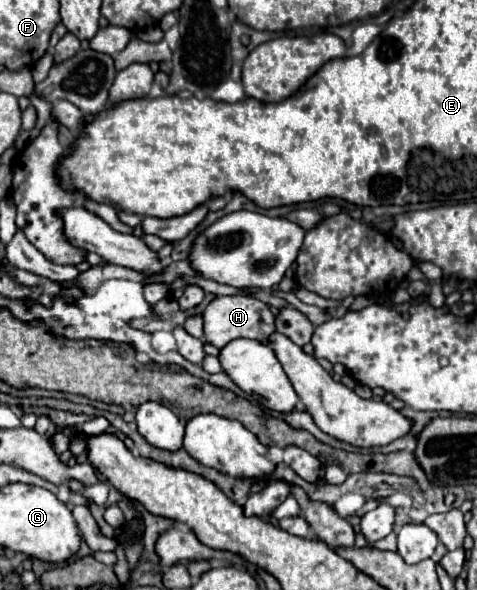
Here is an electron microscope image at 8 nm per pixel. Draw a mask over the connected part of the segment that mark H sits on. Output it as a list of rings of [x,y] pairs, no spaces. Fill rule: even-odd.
[[[218,296],[206,306],[202,318],[204,318],[204,342],[216,348],[224,348],[228,342],[236,338],[250,338],[266,344],[270,334],[276,332],[276,316],[272,314],[270,306],[250,296]]]

